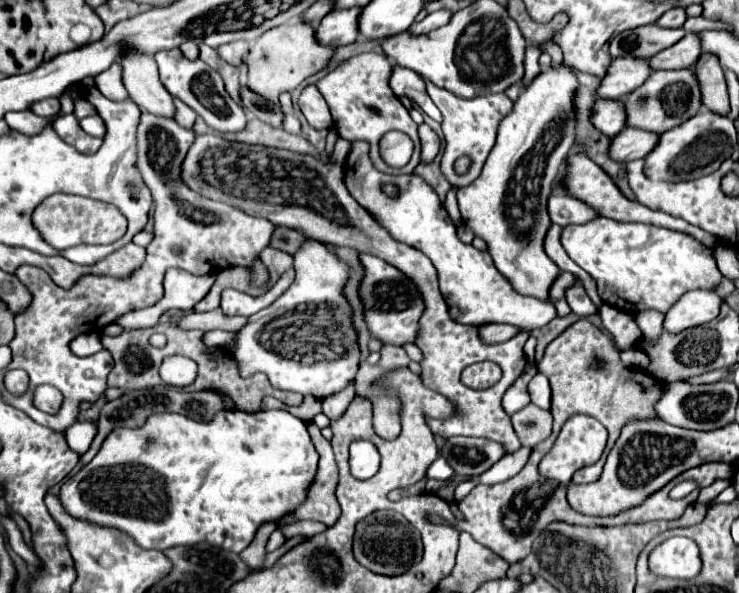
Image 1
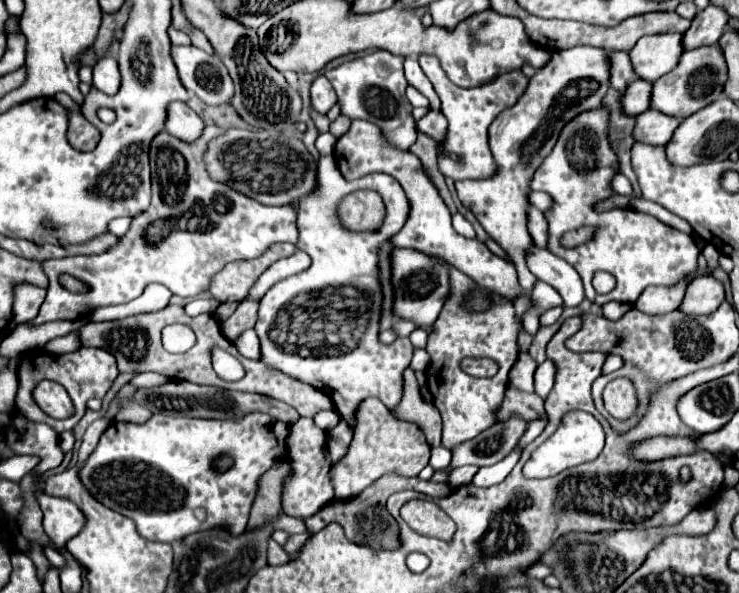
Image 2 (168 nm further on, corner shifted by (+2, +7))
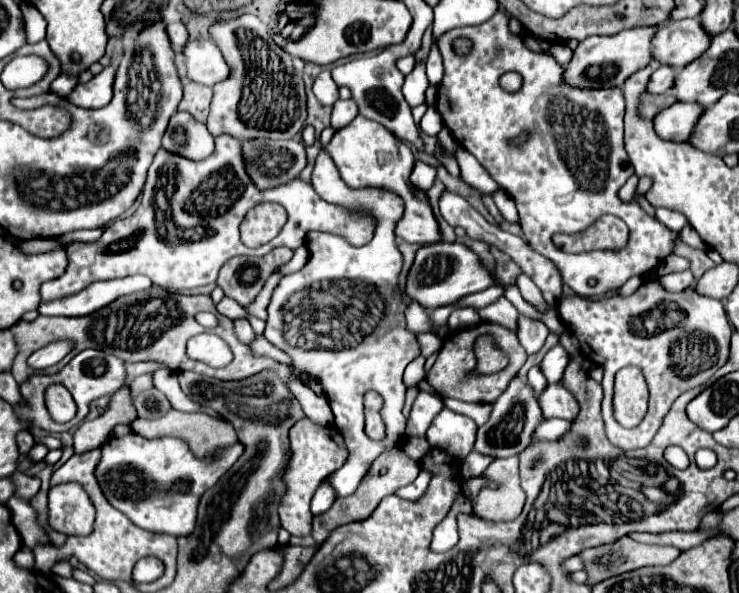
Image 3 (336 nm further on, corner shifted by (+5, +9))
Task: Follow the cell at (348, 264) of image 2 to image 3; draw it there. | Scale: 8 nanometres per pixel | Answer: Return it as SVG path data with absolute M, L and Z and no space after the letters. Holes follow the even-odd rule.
M323 150L323 152L319 154L319 158L317 158L311 184L313 184L315 192L317 192L323 200L329 200L331 204L337 204L348 210L362 213L367 212L367 214L371 215L375 219L375 234L371 242L367 242L365 246L351 246L345 238L341 238L341 236L337 236L337 234L329 234L329 232L309 232L309 236L307 236L309 262L307 262L299 272L285 276L285 278L279 282L279 286L275 288L273 298L271 298L271 304L269 304L269 318L267 318L267 326L265 326L265 338L267 338L271 344L275 344L277 348L281 348L283 352L287 352L287 354L293 358L293 364L295 364L301 372L307 372L307 374L311 374L311 376L315 376L315 378L321 378L321 382L323 382L323 386L325 386L325 392L327 392L327 400L329 400L329 404L331 404L333 414L335 414L335 426L341 430L341 434L343 434L343 438L345 438L345 444L347 444L347 450L349 450L349 458L347 458L347 462L343 464L343 468L339 468L337 472L333 472L333 474L327 478L327 482L329 482L329 486L335 490L335 498L347 498L349 494L353 494L353 492L357 490L357 486L359 486L359 482L361 482L365 470L371 466L371 462L377 458L377 454L399 446L401 440L403 440L403 436L405 436L405 416L401 414L401 410L403 410L405 390L407 390L407 388L405 388L405 384L403 384L403 370L405 370L405 366L407 366L411 360L415 360L415 358L421 354L421 346L419 346L419 342L417 342L417 334L413 334L413 332L407 330L407 326L405 326L405 306L407 306L407 304L405 304L405 300L403 300L403 294L401 294L399 288L397 288L397 286L399 286L399 274L401 274L401 268L403 268L403 254L399 252L399 248L397 248L397 244L395 244L395 234L393 234L393 230L395 230L397 220L403 216L403 202L401 202L401 198L399 198L397 194L391 194L391 192L379 190L379 188L352 189L349 188L349 186L345 186L345 182L341 180L337 168L333 166L333 160L329 158L329 154L327 154L325 150ZM367 390L379 392L379 394L383 396L383 400L385 400L385 406L383 406L383 420L385 420L385 426L387 426L387 438L383 438L383 440L371 440L371 438L367 438L367 434L365 434L365 430L363 430L363 424L361 424L361 422L363 422L363 394L365 394Z

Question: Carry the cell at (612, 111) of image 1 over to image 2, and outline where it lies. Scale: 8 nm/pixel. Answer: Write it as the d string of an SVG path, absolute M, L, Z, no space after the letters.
M634 80L632 84L628 84L628 88L622 92L620 98L620 106L624 108L624 112L628 112L630 116L646 112L650 104L650 88L652 84L644 80Z

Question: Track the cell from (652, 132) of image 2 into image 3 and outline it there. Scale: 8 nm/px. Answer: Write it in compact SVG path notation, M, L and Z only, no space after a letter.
M677 102L655 116L655 130L665 140L689 140L689 134L693 134L693 126L703 112L705 108L697 106L697 102Z

